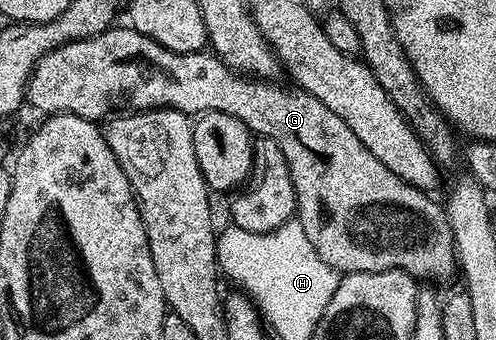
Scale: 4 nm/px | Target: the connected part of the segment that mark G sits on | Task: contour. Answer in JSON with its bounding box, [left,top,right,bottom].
[26,25,457,282]

